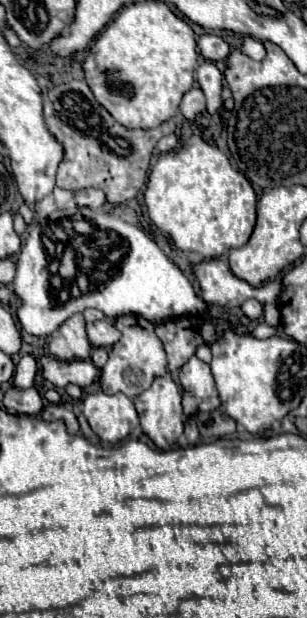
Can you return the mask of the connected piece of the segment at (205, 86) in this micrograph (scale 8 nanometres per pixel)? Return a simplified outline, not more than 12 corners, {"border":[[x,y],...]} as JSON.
{"border":[[205,60],[197,68],[197,82],[207,98],[207,112],[221,108],[223,74]]}

